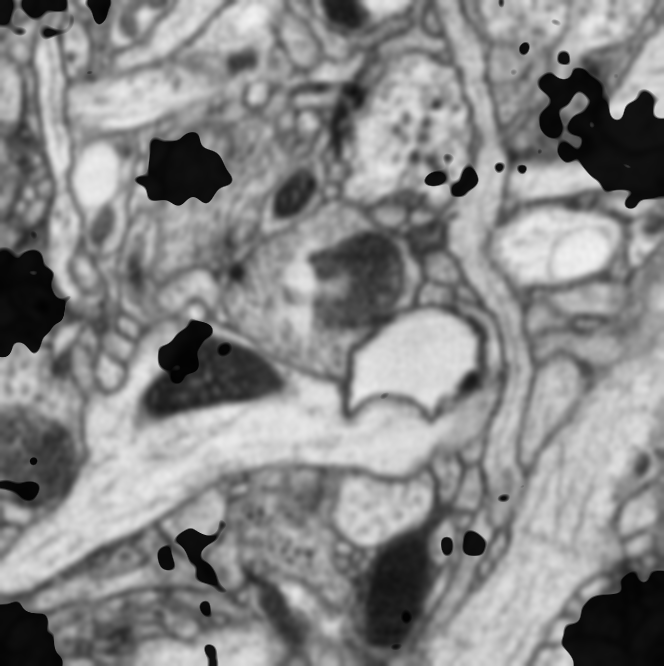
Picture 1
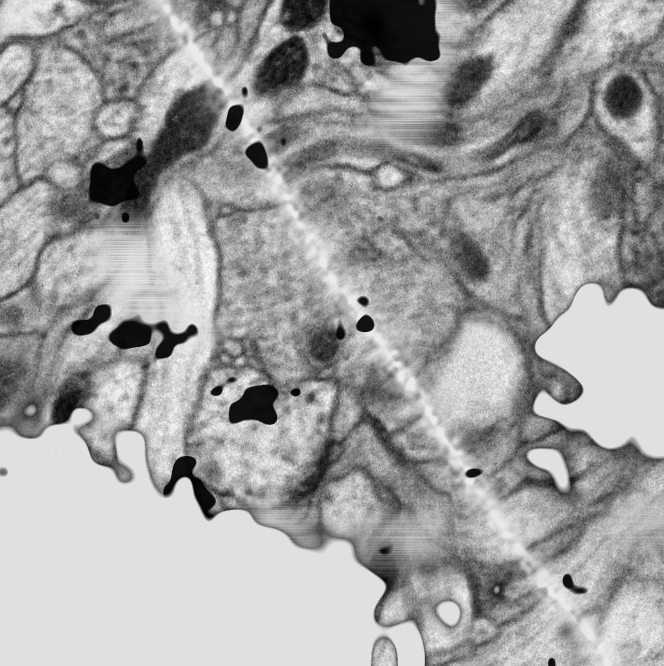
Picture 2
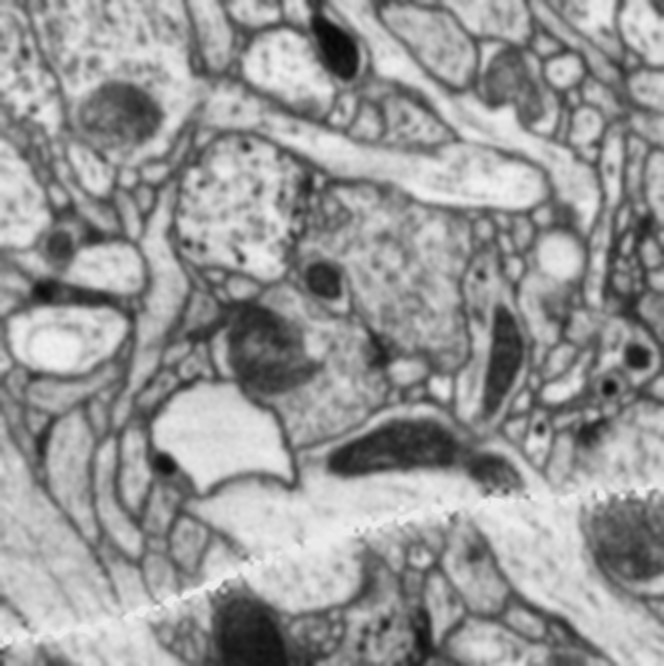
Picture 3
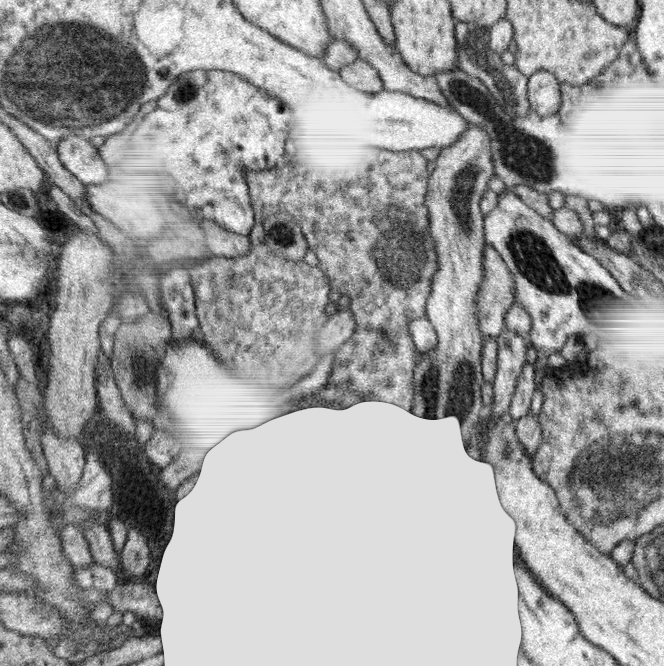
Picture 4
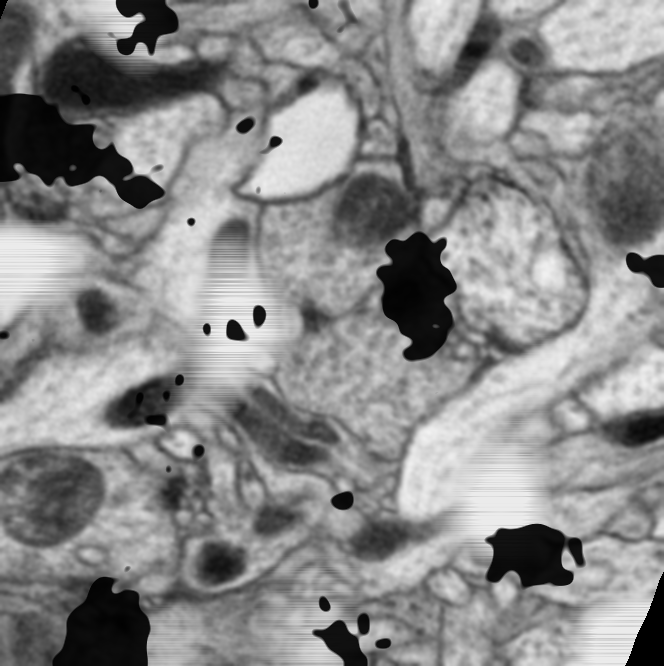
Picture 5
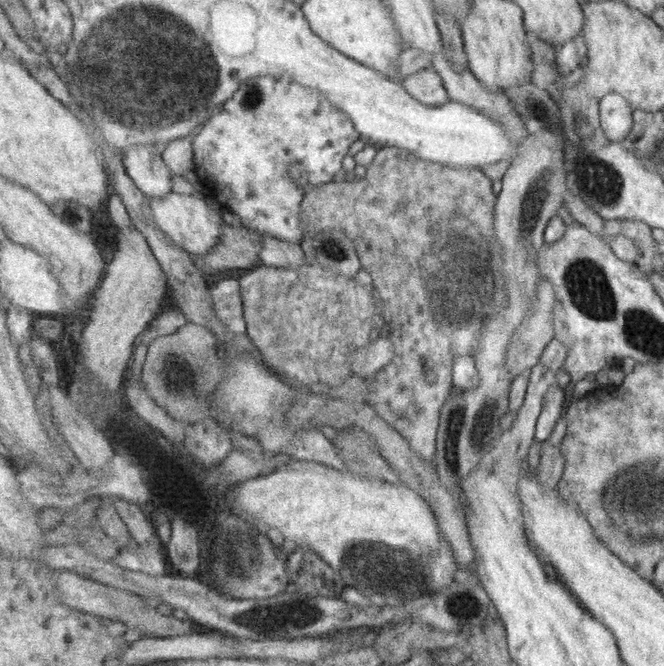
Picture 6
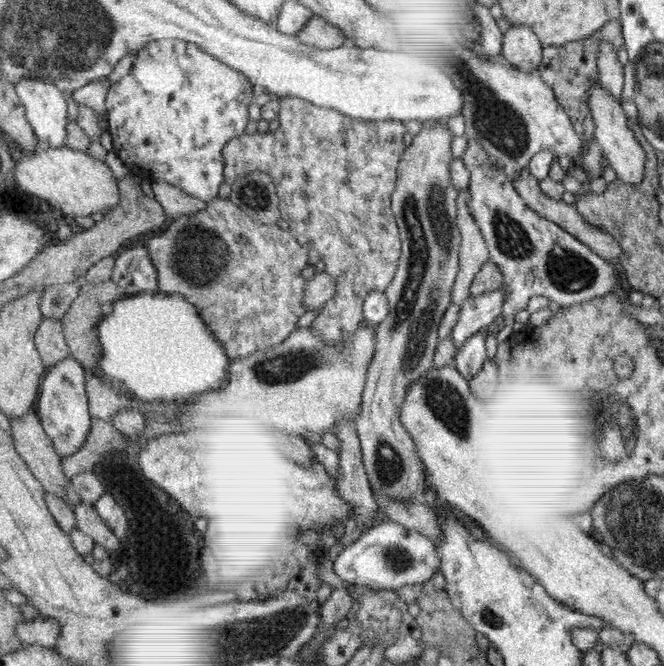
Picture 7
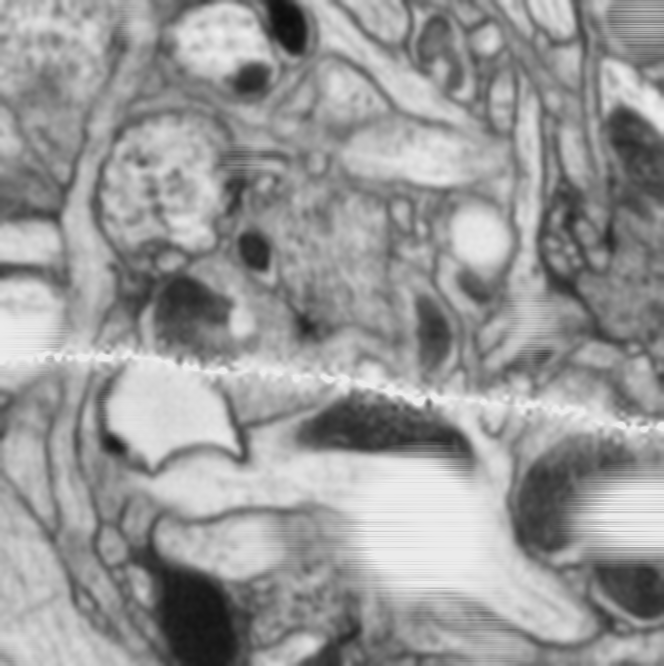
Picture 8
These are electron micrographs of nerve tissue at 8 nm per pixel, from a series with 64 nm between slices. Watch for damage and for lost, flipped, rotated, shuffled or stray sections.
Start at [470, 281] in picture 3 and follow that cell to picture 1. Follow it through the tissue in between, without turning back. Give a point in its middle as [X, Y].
[136, 293]

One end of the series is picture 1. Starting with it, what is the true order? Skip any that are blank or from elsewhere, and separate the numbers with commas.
1, 8, 3, 5, 7, 2, 4, 6

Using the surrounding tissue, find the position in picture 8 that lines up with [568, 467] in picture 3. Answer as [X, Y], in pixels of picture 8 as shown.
[519, 430]

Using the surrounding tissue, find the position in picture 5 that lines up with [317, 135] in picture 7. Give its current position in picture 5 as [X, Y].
[413, 383]

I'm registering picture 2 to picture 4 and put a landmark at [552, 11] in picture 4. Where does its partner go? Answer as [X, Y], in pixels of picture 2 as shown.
[37, 127]

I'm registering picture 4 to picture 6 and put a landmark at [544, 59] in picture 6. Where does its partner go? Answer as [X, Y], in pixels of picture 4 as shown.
[474, 48]

